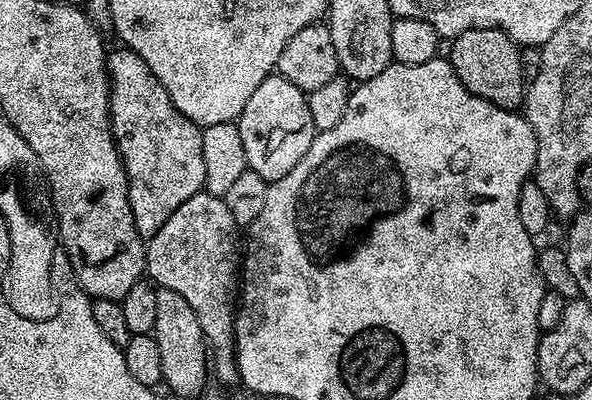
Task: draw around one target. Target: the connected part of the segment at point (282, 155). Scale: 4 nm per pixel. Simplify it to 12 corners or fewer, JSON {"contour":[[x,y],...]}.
{"contour":[[280,75],[235,123],[246,166],[270,183],[315,136],[307,94]]}

